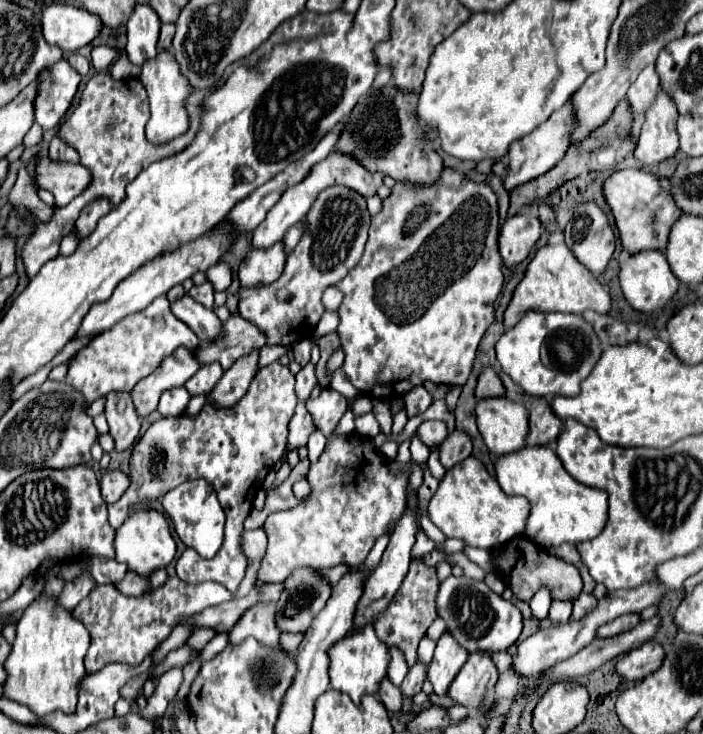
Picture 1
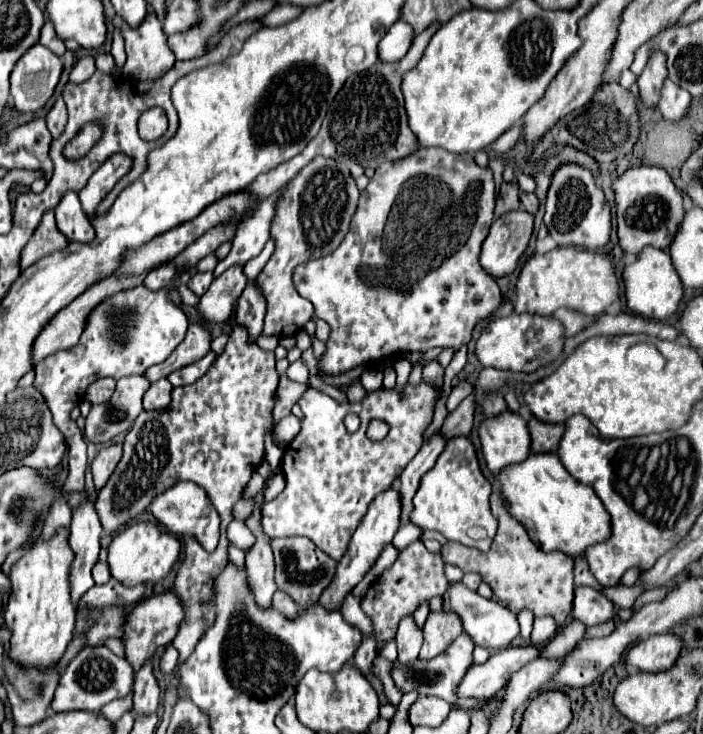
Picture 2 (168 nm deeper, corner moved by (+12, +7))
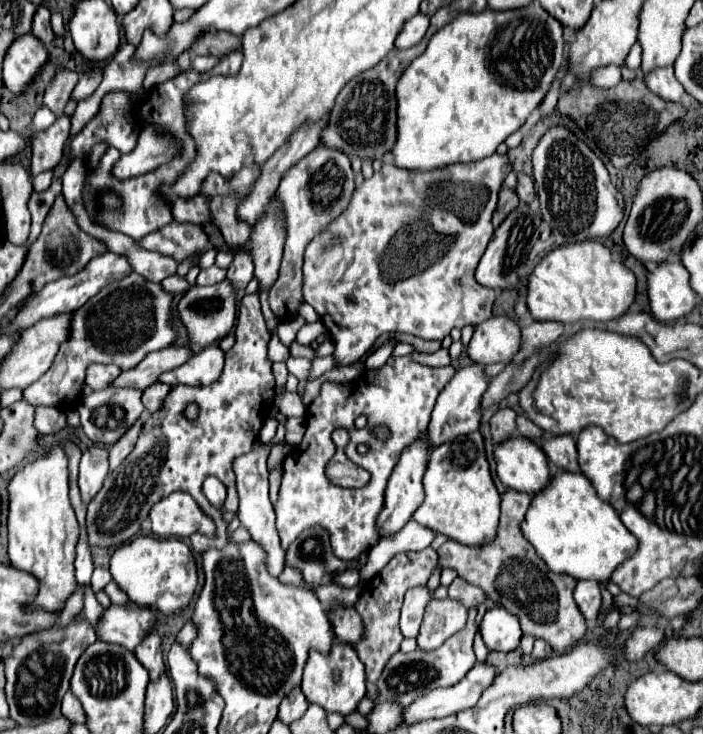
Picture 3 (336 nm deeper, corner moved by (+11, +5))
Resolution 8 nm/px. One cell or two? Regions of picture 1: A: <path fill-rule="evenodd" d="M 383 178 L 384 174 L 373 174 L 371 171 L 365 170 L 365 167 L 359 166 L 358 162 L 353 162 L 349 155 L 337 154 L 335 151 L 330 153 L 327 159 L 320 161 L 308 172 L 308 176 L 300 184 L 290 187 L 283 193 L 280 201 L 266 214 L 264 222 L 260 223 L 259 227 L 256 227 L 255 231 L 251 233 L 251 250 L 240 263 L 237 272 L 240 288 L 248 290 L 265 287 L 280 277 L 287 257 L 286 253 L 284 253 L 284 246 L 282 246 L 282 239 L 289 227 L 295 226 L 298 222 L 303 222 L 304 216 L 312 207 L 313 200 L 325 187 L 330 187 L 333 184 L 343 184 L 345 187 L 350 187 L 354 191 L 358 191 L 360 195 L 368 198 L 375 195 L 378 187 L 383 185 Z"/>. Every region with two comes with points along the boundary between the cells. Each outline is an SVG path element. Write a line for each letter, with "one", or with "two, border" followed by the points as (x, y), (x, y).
A: two, border (281, 242), (277, 242), (268, 249), (251, 249)

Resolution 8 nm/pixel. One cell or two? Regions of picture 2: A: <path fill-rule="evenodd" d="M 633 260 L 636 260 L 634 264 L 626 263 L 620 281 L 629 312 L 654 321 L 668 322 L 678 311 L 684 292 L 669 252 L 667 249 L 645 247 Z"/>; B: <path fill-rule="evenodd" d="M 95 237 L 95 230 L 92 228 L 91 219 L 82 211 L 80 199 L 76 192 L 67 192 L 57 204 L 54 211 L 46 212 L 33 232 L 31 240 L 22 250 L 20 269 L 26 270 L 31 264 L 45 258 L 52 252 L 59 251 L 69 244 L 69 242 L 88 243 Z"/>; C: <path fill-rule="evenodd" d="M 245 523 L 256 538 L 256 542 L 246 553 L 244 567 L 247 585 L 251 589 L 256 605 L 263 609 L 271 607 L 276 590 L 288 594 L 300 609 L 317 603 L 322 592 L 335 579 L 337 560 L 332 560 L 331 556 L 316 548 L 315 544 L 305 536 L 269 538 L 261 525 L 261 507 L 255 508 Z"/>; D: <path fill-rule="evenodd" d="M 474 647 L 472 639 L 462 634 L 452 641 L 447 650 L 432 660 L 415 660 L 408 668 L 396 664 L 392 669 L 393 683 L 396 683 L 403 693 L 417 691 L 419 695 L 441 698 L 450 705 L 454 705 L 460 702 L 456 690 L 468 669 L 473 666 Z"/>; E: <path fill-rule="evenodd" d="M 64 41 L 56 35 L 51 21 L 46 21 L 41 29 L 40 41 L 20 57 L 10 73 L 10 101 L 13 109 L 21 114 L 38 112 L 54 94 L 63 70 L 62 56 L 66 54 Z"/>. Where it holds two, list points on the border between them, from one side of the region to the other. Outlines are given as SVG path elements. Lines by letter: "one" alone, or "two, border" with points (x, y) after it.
A: one
B: two, border (53, 211), (56, 227), (69, 241)
C: two, border (271, 539), (270, 549), (273, 556), (274, 582), (277, 589)
D: one
E: two, border (39, 43), (53, 51), (61, 59)

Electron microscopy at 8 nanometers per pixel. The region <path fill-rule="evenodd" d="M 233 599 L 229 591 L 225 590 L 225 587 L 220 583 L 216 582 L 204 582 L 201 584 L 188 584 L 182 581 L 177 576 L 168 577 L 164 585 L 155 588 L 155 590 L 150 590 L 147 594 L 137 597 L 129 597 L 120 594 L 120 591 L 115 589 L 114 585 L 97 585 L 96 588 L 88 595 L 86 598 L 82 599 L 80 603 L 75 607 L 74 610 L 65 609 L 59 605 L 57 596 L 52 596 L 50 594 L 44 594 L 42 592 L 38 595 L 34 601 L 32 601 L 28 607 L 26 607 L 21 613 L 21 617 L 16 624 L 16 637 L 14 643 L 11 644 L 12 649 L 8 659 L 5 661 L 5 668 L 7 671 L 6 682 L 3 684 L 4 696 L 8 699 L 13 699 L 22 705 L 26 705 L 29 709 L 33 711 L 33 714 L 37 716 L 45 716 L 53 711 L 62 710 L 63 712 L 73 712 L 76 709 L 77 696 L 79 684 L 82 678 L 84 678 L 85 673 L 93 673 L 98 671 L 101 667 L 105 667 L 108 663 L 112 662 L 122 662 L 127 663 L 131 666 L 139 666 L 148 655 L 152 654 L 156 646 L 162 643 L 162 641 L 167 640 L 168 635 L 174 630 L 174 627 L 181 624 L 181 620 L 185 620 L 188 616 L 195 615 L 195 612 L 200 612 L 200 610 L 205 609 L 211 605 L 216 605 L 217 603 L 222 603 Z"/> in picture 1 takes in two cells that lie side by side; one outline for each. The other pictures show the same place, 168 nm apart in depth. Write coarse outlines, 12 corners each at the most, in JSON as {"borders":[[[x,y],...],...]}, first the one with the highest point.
{"borders":[[[177,576],[141,598],[97,585],[73,610],[86,672],[139,666],[181,620],[233,597]],[[42,592],[21,613],[4,696],[76,709],[90,637]]]}

